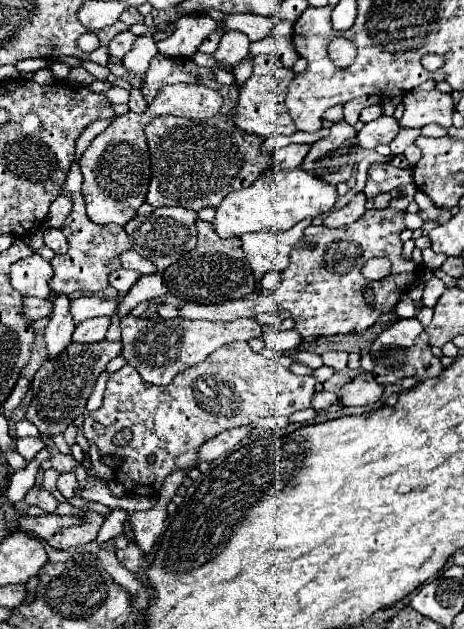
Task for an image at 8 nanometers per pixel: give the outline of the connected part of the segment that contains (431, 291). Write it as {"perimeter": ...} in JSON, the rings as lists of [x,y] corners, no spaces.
{"perimeter":[[[433,275],[433,277],[425,282],[423,294],[421,297],[421,305],[417,307],[417,309],[421,307],[435,307],[435,303],[437,303],[437,299],[443,295],[446,286],[444,285],[443,281]]]}

